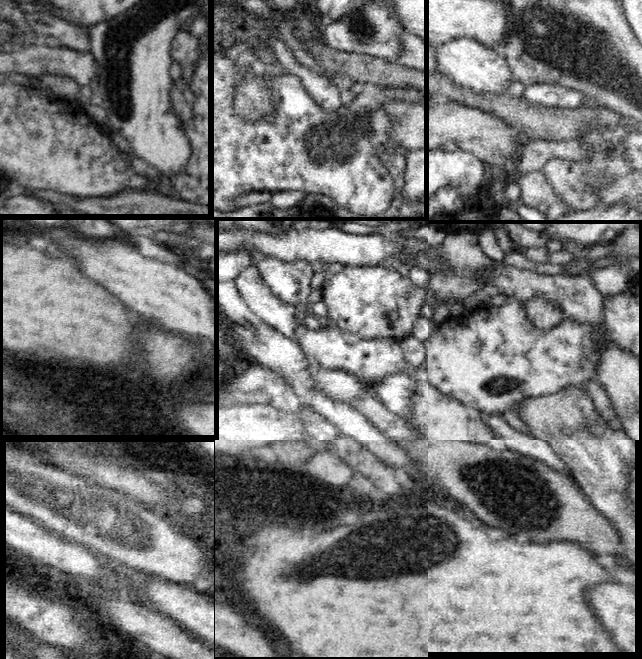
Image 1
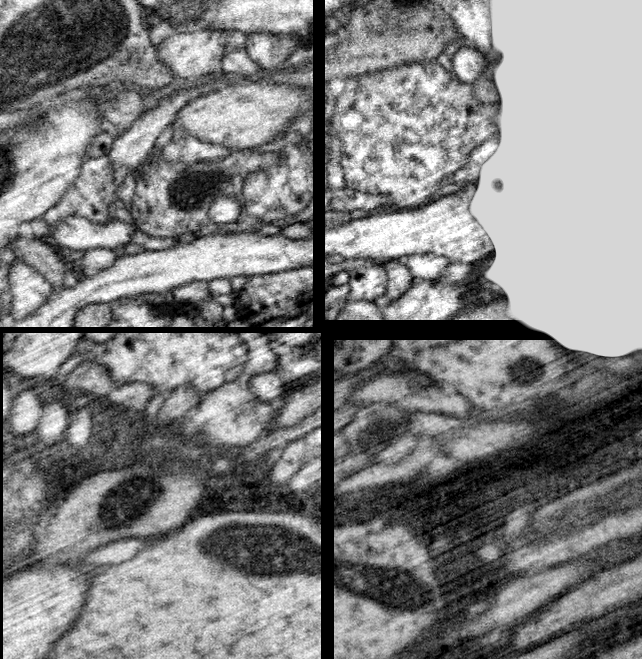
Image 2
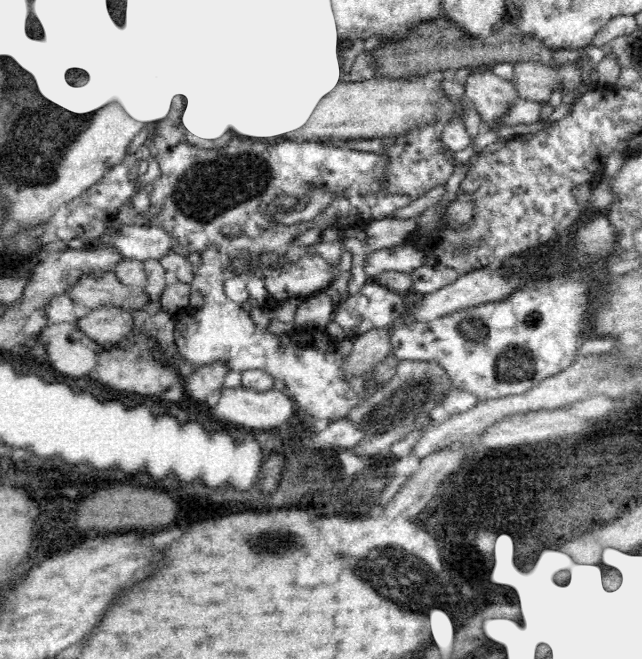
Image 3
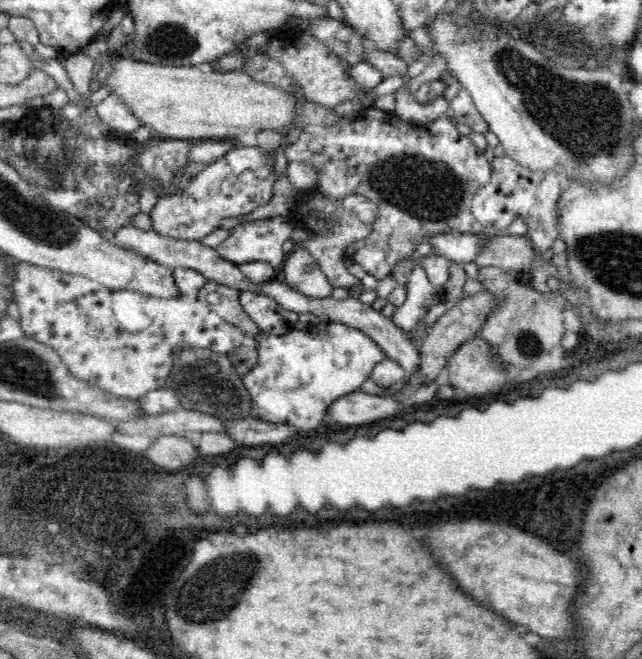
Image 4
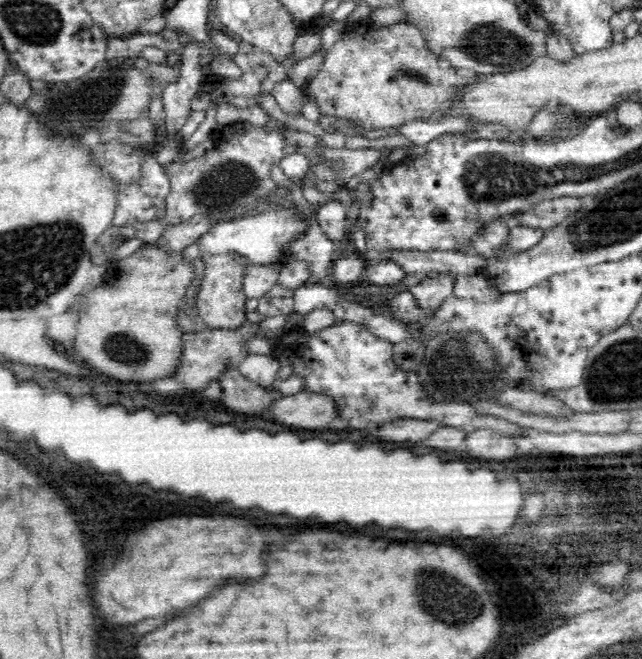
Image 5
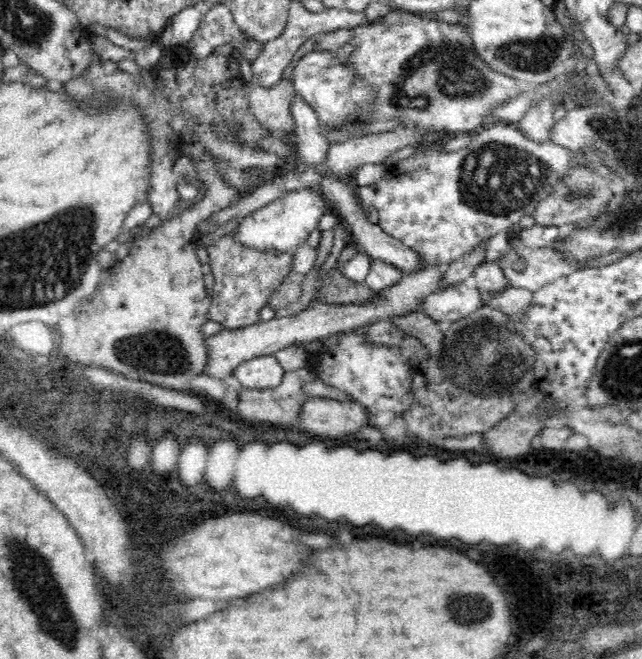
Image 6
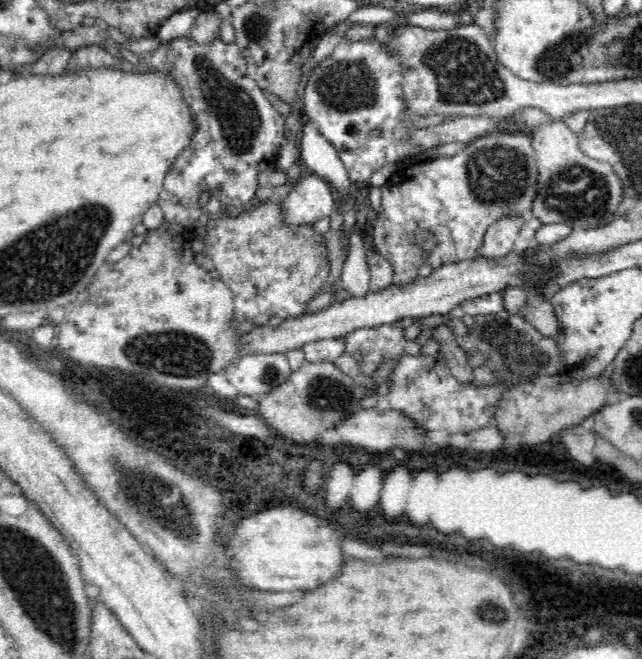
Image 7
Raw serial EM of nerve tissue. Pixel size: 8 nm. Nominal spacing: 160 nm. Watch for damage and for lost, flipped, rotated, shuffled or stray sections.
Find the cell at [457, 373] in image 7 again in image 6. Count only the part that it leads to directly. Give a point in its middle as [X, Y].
[429, 332]

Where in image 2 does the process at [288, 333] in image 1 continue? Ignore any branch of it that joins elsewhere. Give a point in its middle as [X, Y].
[400, 278]

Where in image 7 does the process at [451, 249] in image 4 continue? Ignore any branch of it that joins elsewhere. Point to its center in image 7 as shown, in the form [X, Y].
[311, 200]

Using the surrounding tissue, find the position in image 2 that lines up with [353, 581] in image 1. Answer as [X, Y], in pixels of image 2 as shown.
[291, 587]

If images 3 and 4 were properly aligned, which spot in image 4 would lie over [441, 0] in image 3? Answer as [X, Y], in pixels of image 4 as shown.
[200, 0]

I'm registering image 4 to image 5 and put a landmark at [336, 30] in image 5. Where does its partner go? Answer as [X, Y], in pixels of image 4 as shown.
[305, 30]

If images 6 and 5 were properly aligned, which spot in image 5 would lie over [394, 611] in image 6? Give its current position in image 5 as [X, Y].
[394, 611]

